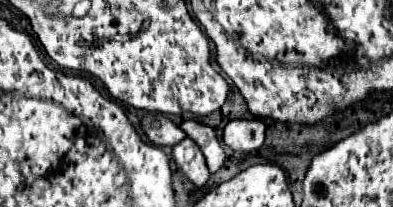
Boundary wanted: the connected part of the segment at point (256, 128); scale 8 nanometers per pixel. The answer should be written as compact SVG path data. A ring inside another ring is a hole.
M258 118L230 120L224 128L224 144L238 152L252 152L264 142L264 122Z

